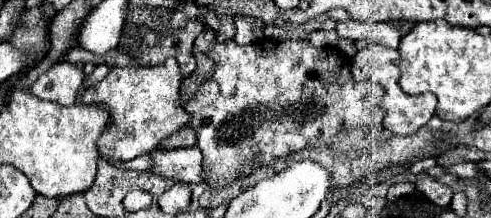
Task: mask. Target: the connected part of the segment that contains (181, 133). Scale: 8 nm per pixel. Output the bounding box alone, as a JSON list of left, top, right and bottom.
[159,125,197,149]

